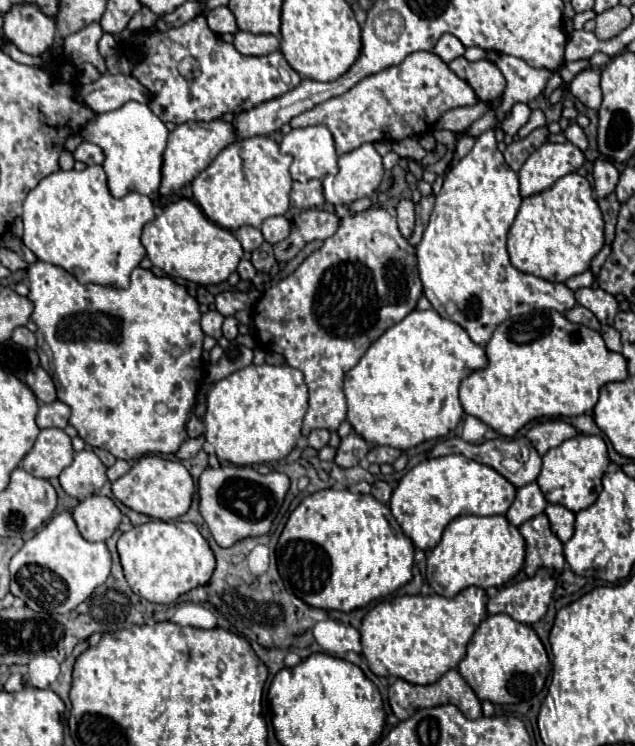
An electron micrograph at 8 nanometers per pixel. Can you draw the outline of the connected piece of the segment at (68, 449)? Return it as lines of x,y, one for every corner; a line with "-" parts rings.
42,429
32,451
22,459
22,469
34,477
58,477
74,459
70,437
62,429

